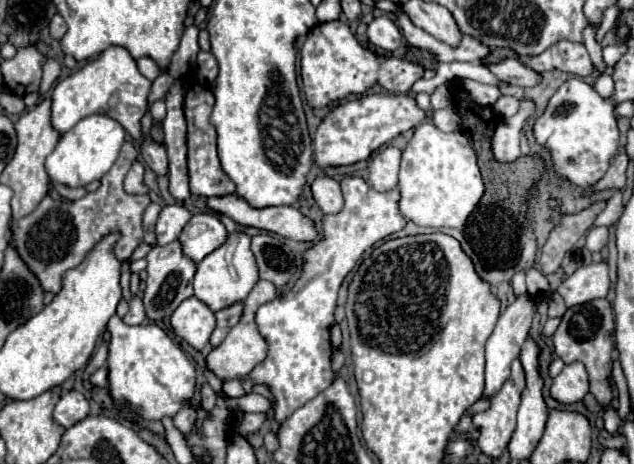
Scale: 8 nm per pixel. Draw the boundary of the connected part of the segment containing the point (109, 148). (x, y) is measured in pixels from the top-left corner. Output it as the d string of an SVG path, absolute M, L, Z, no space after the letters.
M90 115L60 137L56 149L46 159L46 171L52 181L58 181L70 189L84 187L96 179L102 179L110 171L118 159L124 137L126 131L118 121L110 119L108 115Z

